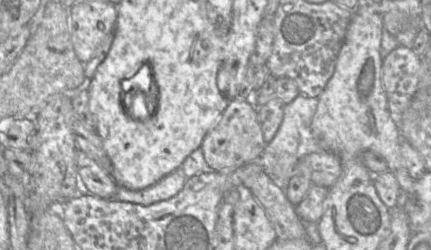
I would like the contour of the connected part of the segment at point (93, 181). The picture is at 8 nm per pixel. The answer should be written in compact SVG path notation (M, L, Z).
M84 152L76 154L76 166L79 178L89 194L102 199L112 199L117 192L117 184L111 175L101 168Z

